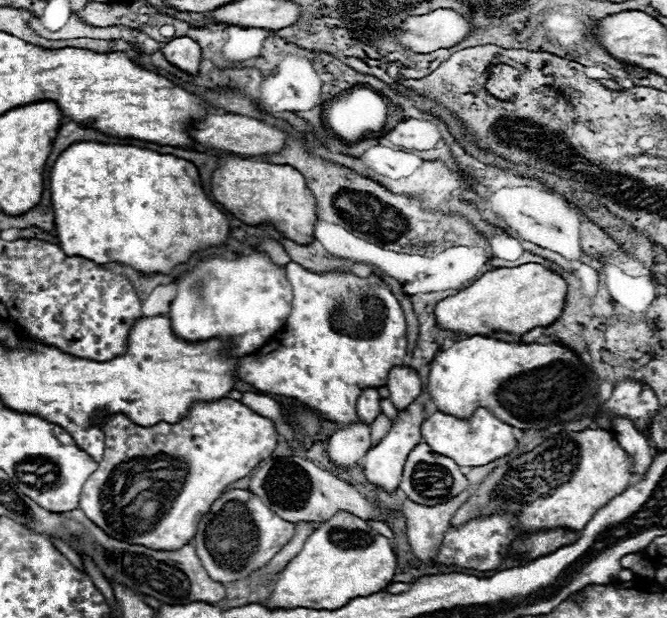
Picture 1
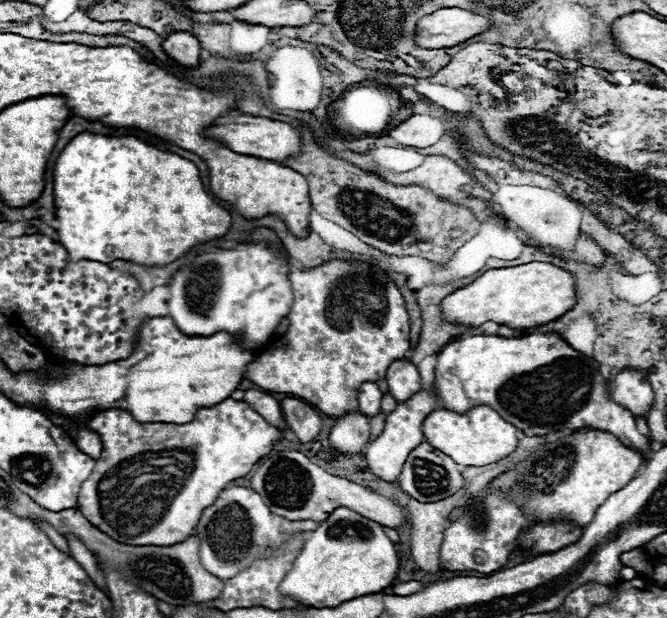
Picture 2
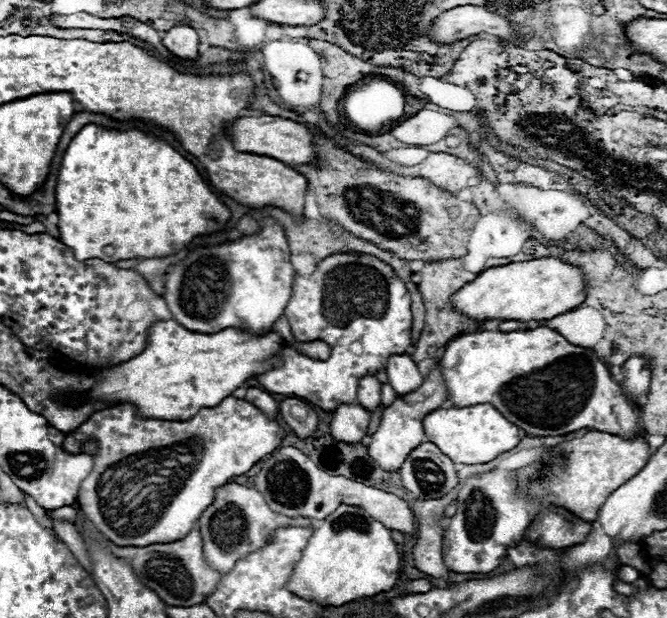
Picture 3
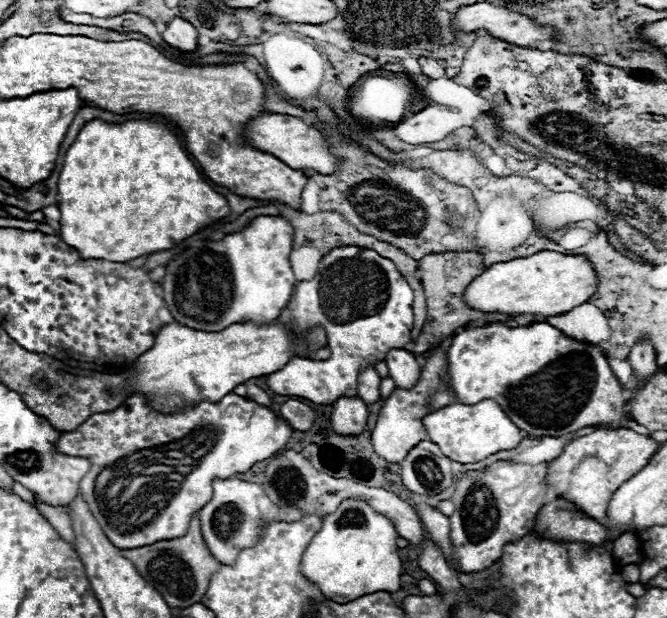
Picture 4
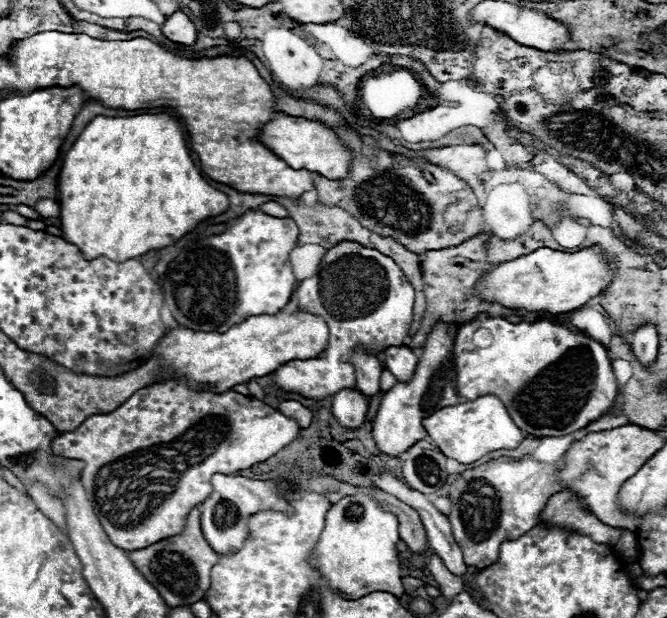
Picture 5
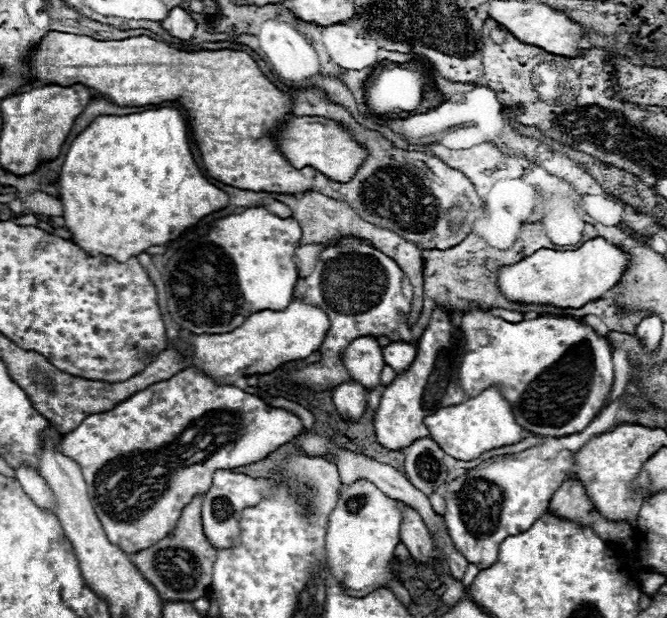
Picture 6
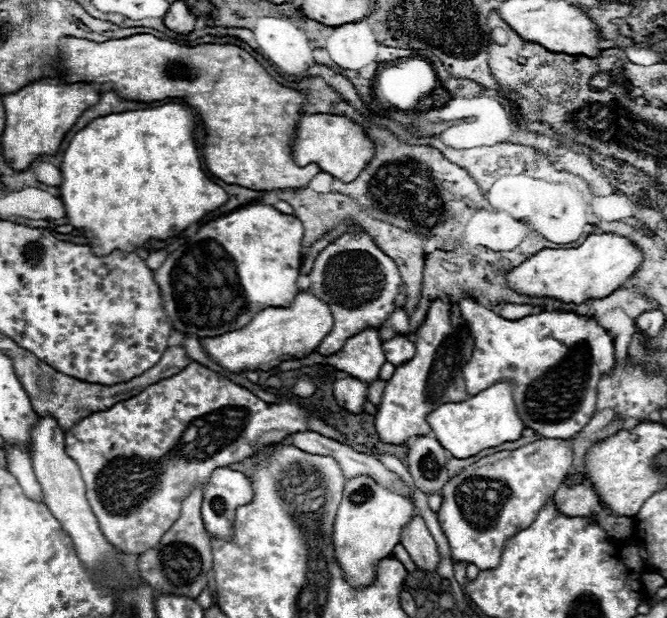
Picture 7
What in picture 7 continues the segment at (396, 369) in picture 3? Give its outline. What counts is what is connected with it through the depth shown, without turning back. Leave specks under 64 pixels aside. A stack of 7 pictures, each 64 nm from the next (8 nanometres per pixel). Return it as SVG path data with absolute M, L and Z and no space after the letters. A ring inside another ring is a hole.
M394 336L392 340L386 340L382 344L384 348L384 356L390 364L394 366L402 366L404 362L408 362L412 356L414 356L414 342L410 342L408 338L404 336Z

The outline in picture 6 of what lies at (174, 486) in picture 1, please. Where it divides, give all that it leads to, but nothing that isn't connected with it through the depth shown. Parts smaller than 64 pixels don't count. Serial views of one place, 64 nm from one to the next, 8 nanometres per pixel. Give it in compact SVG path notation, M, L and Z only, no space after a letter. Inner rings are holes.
M186 368L170 380L156 382L146 390L136 392L110 412L88 416L76 430L64 434L56 448L80 464L90 502L108 540L126 554L136 554L154 546L176 528L184 506L190 504L194 496L204 496L210 490L212 474L216 470L232 470L260 462L298 434L302 434L298 416L282 408L272 408L258 396L246 394L236 386L218 386L194 368Z

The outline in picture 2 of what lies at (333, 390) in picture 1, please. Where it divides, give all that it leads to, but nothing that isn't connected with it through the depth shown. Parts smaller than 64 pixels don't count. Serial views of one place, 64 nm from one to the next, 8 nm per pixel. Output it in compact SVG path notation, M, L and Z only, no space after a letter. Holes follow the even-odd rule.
M332 260L312 270L290 266L290 284L294 304L288 314L288 330L282 340L270 342L270 346L246 366L244 376L262 390L294 394L330 418L342 418L346 412L356 412L360 386L386 378L388 366L394 360L402 360L410 348L410 320L400 290L376 264L372 264L368 272L360 272L352 262L340 260Z

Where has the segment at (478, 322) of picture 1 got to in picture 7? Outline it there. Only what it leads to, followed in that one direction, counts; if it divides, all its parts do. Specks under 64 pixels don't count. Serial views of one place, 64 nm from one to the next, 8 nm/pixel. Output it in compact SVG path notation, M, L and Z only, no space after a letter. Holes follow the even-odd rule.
M590 234L582 246L568 250L544 248L506 274L508 286L526 296L554 298L566 304L584 304L590 298L610 296L640 266L642 254L626 238L614 234Z

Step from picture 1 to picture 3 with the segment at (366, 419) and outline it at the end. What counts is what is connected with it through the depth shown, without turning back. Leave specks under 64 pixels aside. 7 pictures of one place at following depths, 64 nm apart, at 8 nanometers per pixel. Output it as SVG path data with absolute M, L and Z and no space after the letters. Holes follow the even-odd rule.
M366 376L366 378L360 380L358 402L368 412L372 412L380 406L380 382L376 380L376 376Z

